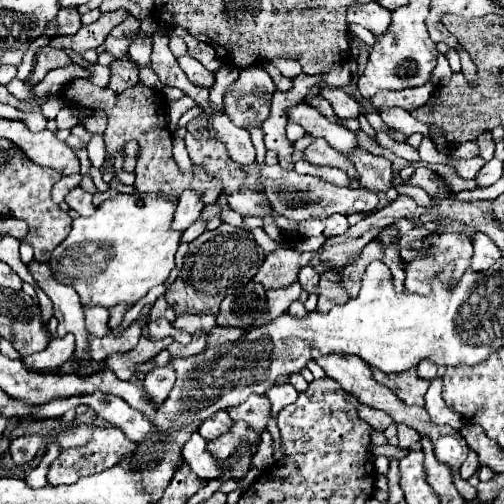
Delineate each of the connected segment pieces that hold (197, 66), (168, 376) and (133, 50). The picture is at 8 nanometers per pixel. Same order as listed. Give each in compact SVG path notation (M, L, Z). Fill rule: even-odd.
M182 55L182 57L178 59L178 63L180 63L182 71L186 73L186 77L190 79L190 83L200 85L200 87L206 87L206 89L212 89L212 85L214 85L214 77L210 79L210 71L204 69L200 61L192 59L190 55Z
M172 365L152 369L144 379L144 391L146 391L148 399L156 399L156 403L162 405L174 385L174 379L176 379L176 373L174 373Z
M144 39L144 41L134 41L132 45L130 45L130 51L128 51L132 57L134 57L134 61L138 63L138 65L146 65L146 67L150 67L150 53L152 53L152 41L150 39Z

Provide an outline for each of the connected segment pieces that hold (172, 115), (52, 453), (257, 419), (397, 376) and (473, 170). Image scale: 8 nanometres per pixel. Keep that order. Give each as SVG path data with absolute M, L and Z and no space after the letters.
M188 96L178 99L178 101L172 101L168 103L168 129L174 133L178 129L178 119L188 111L192 109L196 103Z
M54 445L54 447L52 447L52 449L42 457L40 464L29 473L25 479L26 483L34 488L46 486L48 484L46 478L48 469L52 461L54 461L58 455L60 455L60 449Z
M250 395L242 405L232 407L228 413L234 421L244 421L248 427L252 427L252 431L258 431L258 435L262 435L270 419L270 401L268 397Z
M372 369L372 371L374 371L374 377L390 391L394 391L404 403L424 407L424 393L428 391L430 381L420 379L416 375L416 369L410 369L404 373L382 373L378 369Z
M474 157L474 159L462 159L462 161L452 161L450 167L454 167L458 171L458 175L462 179L476 179L478 171L486 165L486 161L482 157Z

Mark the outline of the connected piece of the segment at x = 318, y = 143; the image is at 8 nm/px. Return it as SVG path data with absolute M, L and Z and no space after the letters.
M314 139L314 143L312 143L304 153L306 153L306 161L310 161L310 163L314 163L314 165L338 167L338 169L342 169L350 179L358 179L356 167L352 167L352 161L346 159L342 153L334 151L332 147L328 147L328 143L324 143L324 139Z

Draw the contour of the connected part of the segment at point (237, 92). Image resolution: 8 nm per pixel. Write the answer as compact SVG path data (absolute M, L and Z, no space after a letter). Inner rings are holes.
M256 65L244 67L244 69L240 69L240 77L224 93L224 113L240 129L248 129L250 125L262 127L262 123L270 115L270 101L272 101L274 91L276 91L276 87L274 87L270 75L264 71L264 67L256 67Z

